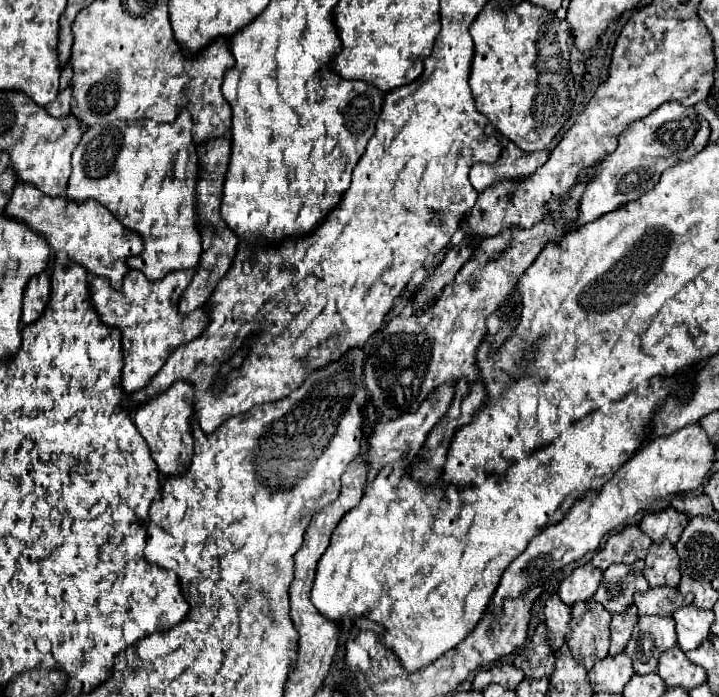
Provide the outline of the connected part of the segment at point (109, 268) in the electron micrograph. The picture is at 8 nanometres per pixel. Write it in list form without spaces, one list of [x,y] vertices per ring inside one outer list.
[[[17,181],[7,203],[7,215],[23,219],[33,231],[45,235],[55,253],[65,251],[73,263],[87,267],[93,275],[107,277],[111,287],[123,285],[123,277],[129,271],[127,259],[143,251],[143,237],[135,231],[127,231],[103,205],[93,199],[80,203],[71,201],[69,197],[49,197],[31,183]]]

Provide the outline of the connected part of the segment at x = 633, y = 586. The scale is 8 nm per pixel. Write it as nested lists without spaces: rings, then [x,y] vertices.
[[[637,559],[631,565],[611,565],[603,573],[593,599],[607,607],[609,613],[623,613],[633,603],[635,593],[643,593],[649,589],[647,579],[643,577],[643,563],[643,559]]]

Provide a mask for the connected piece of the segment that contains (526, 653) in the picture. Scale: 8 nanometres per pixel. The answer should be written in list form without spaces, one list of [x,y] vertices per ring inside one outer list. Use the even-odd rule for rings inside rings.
[[[541,623],[535,629],[531,641],[519,649],[513,665],[521,669],[527,679],[543,679],[553,673],[553,663],[555,663],[555,655],[547,643],[545,623]]]

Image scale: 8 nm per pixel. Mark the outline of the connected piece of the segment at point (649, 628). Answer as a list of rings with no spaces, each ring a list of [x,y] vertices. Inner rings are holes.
[[[647,617],[639,619],[639,623],[635,625],[625,651],[633,661],[635,673],[647,675],[657,669],[661,653],[675,645],[677,633],[673,617]]]

